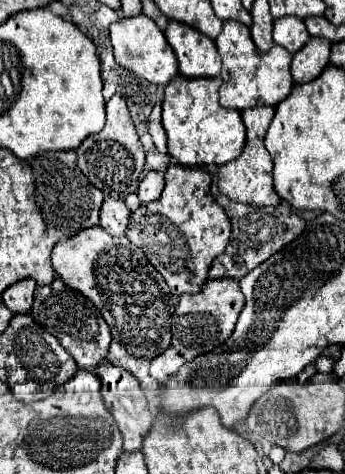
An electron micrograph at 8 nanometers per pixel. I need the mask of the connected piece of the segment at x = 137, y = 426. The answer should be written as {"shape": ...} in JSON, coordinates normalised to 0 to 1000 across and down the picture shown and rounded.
{"shape":[[[299,762],[293,770],[281,770],[281,791],[293,795],[293,833],[304,838],[304,854],[322,867],[322,876],[333,880],[351,918],[357,918],[357,943],[362,951],[386,956],[386,951],[409,951],[414,926],[426,922],[426,914],[438,909],[443,897],[443,880],[426,863],[426,842],[403,816],[403,804],[362,778],[322,770],[316,762]]]}

